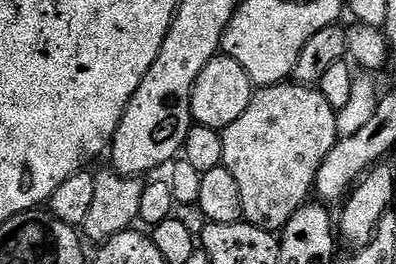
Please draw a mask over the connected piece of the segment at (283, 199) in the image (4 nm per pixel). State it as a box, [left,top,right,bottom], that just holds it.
[221,80,340,232]

